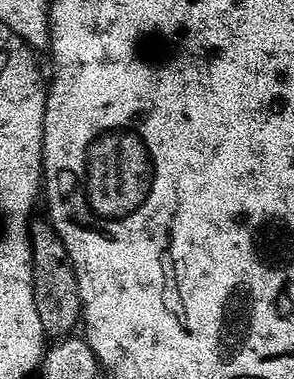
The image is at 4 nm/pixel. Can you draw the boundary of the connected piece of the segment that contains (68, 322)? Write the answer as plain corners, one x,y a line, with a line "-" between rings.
31,220
30,250
32,251
32,287
36,299
36,315
40,315
42,331
50,339
69,337
79,328
82,319
80,287
68,251
49,220

